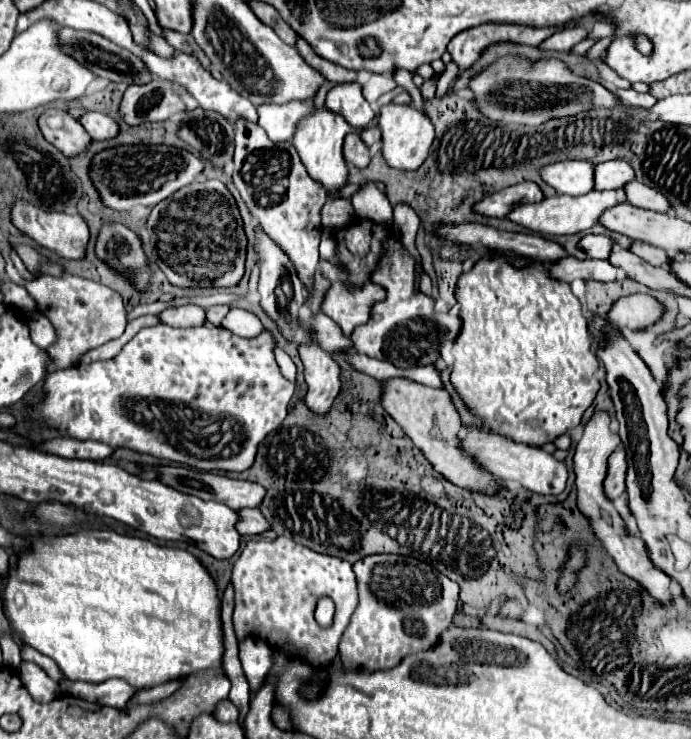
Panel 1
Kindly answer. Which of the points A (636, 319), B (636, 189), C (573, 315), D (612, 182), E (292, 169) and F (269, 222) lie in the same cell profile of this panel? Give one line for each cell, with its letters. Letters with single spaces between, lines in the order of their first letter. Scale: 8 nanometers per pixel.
A
B
C
D
E F

